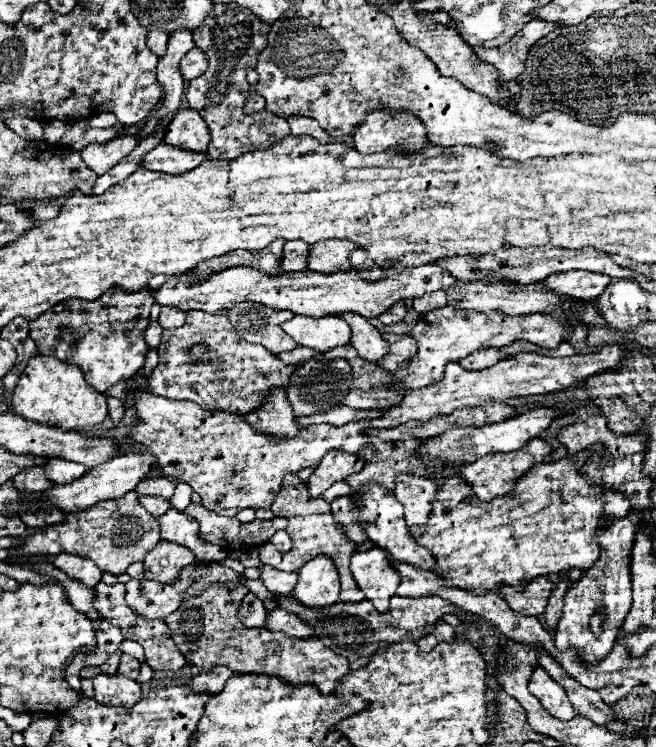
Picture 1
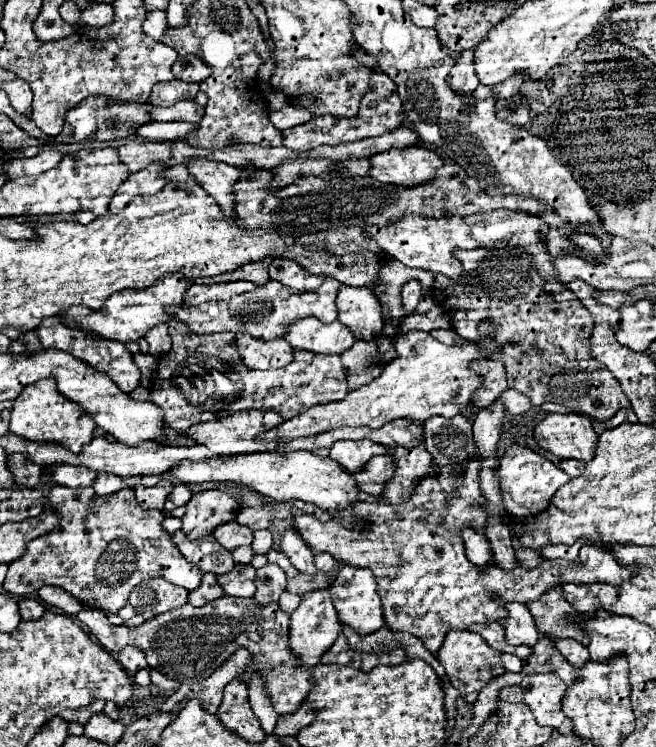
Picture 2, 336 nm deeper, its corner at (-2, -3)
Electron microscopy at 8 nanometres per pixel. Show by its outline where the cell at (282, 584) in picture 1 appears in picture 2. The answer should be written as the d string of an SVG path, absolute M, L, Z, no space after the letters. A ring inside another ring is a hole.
M236 566L232 572L216 576L226 596L236 598L252 598L254 596L254 568L252 566Z

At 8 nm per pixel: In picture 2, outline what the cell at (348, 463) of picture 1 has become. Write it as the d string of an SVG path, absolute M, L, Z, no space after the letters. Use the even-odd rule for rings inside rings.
M360 440L360 442L336 442L330 448L330 458L342 464L346 472L358 472L364 468L364 464L378 454L386 454L388 448L382 444L376 444L372 440Z

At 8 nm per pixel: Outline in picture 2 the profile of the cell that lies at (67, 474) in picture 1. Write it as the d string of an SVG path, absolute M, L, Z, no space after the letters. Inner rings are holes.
M98 474L94 482L94 490L100 496L110 496L122 488L134 488L138 484L138 478L120 478L114 474Z

